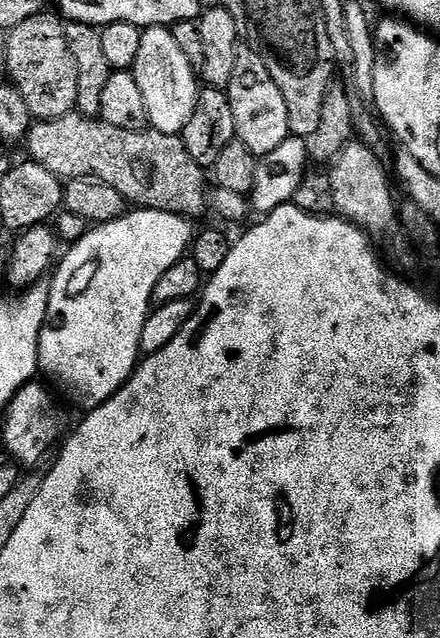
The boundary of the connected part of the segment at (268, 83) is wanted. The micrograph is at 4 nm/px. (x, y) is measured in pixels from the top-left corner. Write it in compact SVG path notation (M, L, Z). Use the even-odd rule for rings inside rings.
M237 47L234 70L230 74L226 91L230 110L234 110L236 139L242 141L252 151L253 156L259 158L270 154L270 150L278 150L282 142L290 139L286 102L282 98L282 90L278 90L274 78L270 78L270 70L266 70L255 48Z

